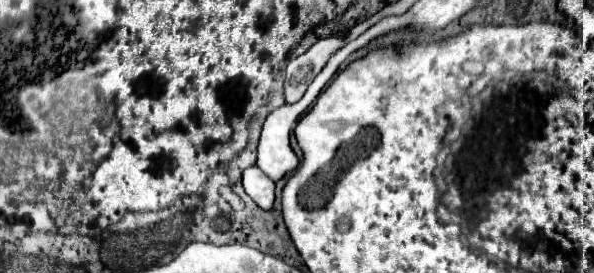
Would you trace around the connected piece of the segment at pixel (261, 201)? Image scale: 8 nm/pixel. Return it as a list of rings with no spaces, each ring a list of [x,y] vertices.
[[[251,166],[243,172],[243,188],[259,208],[271,210],[275,200],[275,184],[257,166]]]

